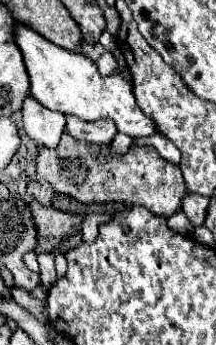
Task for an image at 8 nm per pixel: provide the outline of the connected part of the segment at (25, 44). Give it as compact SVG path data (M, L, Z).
M16 25L16 43L24 55L24 63L30 75L30 95L46 109L74 115L84 121L110 117L116 123L118 131L130 137L148 137L156 131L154 123L136 105L132 97L132 87L122 75L122 71L126 69L124 57L116 59L118 69L114 73L100 75L96 63L90 57L52 45L48 39L40 37L26 25Z

